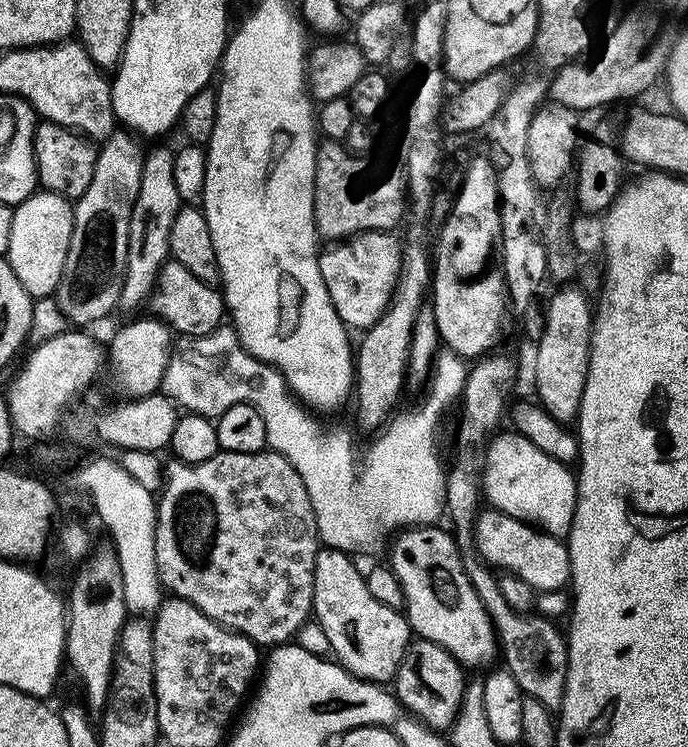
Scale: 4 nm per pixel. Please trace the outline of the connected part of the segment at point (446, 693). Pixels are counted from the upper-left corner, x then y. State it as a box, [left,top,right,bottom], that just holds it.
[394,638,466,730]

